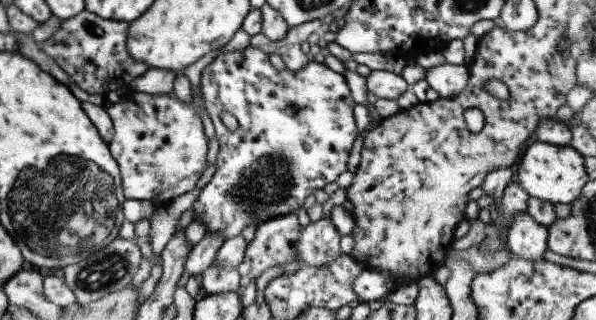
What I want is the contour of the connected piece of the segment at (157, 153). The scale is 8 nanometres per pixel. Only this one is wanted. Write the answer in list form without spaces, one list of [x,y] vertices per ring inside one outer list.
[[[174,89],[168,95],[137,92],[134,101],[108,104],[107,111],[115,132],[108,147],[111,156],[119,165],[125,199],[168,201],[194,189],[203,171],[208,167],[206,155],[209,139],[206,138],[202,119],[192,102],[180,101]]]

